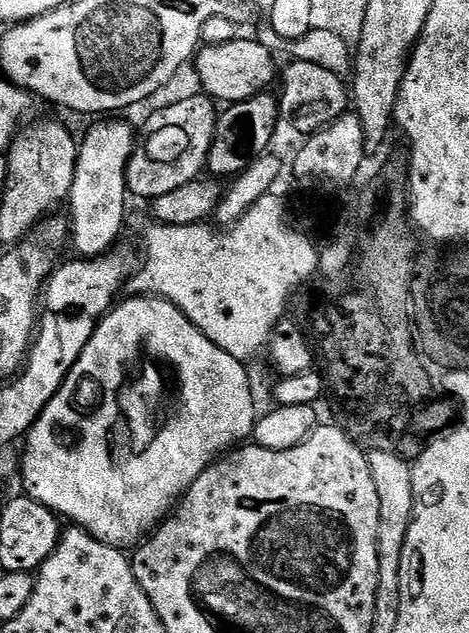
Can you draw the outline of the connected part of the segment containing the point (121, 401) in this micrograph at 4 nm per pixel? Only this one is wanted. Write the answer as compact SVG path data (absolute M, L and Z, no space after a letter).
M131 296L126 300L128 302L120 301L114 309L104 314L89 344L85 344L77 364L73 364L69 376L65 376L57 396L49 400L39 419L27 431L25 435L27 447L21 450L21 478L23 474L23 486L27 489L24 490L26 497L45 504L45 508L58 514L60 519L79 526L99 542L120 548L128 548L127 546L135 548L170 515L179 499L193 484L193 480L201 476L201 472L205 472L224 452L230 451L236 444L246 443L252 437L257 421L257 409L255 410L255 398L251 395L248 367L233 356L229 356L229 352L217 348L217 344L206 338L173 303L166 302L164 298L150 296Z

